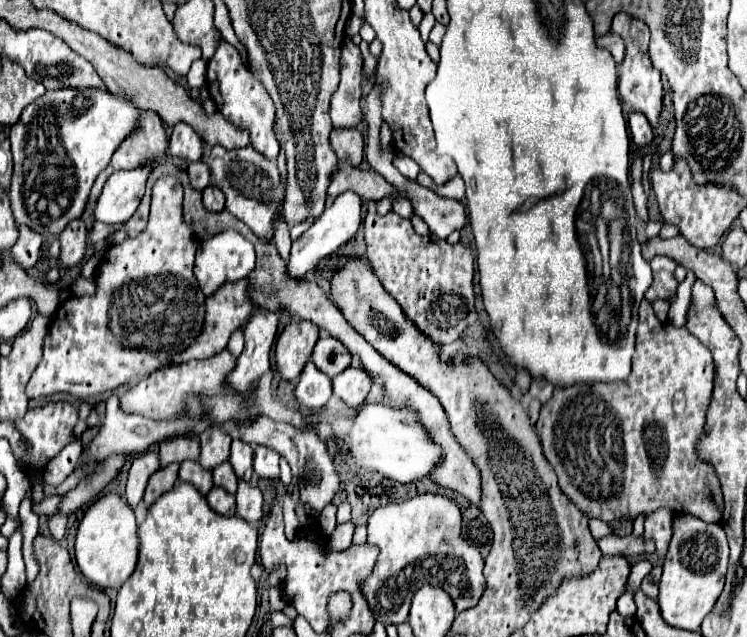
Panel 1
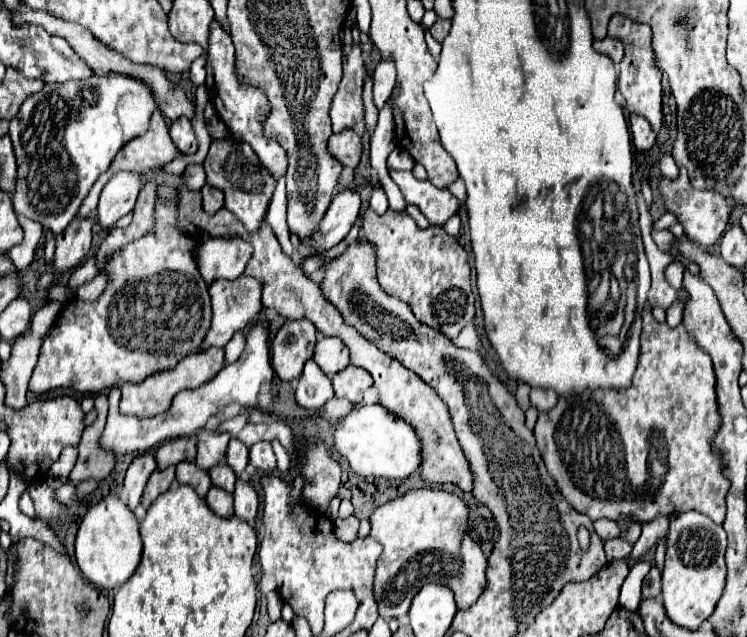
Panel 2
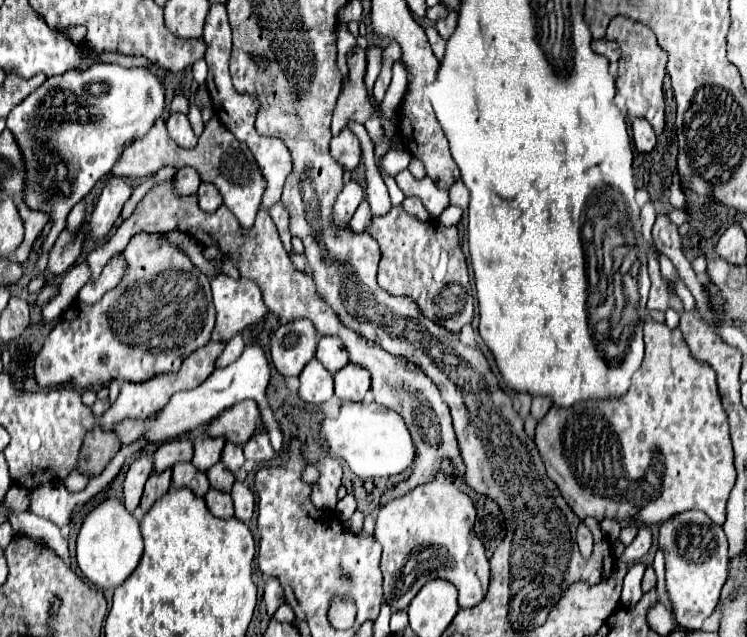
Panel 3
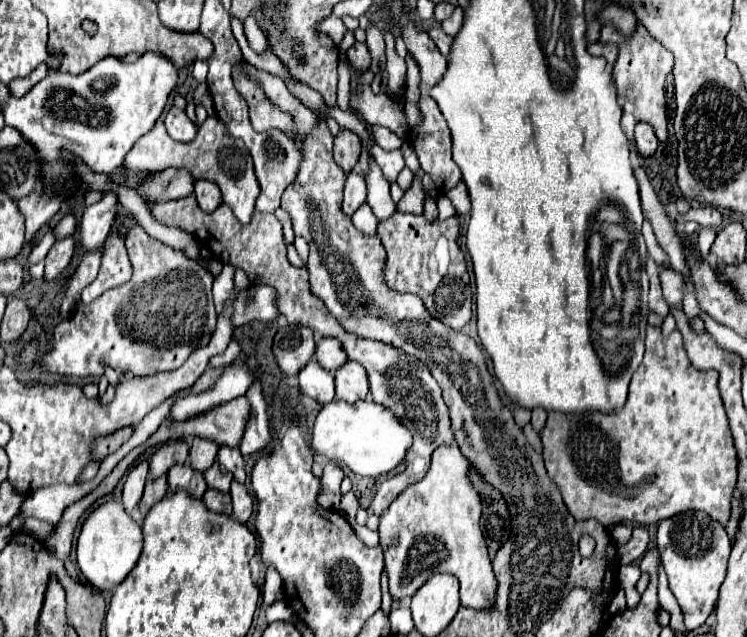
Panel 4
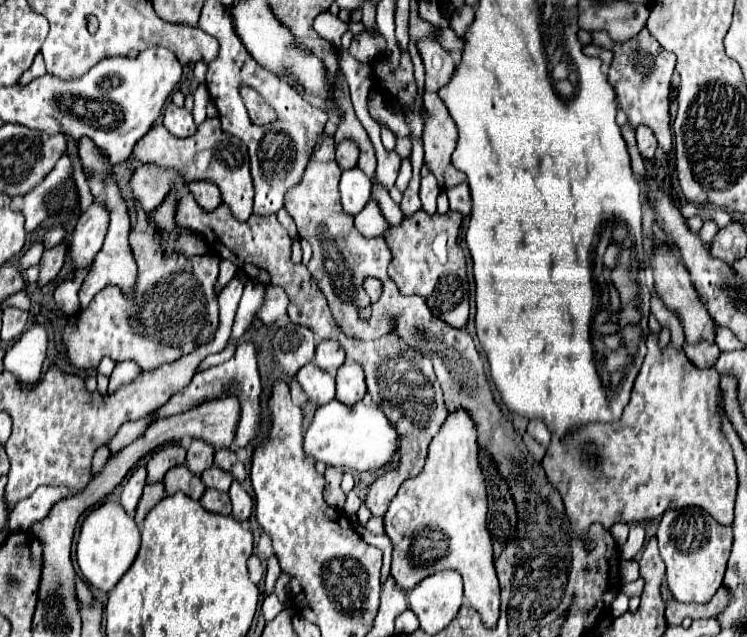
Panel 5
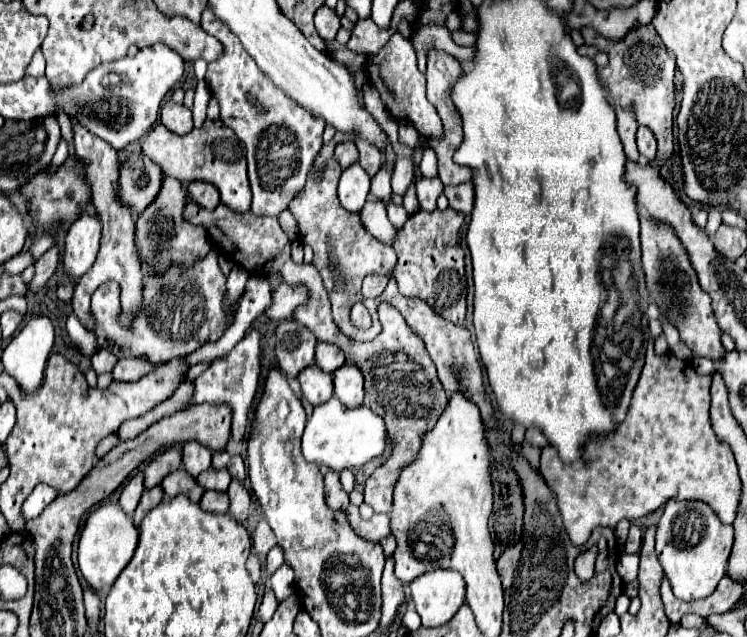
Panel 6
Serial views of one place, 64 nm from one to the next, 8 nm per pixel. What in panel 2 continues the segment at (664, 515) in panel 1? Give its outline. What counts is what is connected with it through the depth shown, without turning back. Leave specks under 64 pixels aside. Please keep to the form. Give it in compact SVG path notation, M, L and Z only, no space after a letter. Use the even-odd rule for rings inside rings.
M658 518L654 522L642 524L642 534L640 534L638 542L634 542L630 558L632 560L642 558L656 544L656 540L658 540L658 550L660 550L660 546L664 544L664 538L666 538L666 530L668 530L668 518Z

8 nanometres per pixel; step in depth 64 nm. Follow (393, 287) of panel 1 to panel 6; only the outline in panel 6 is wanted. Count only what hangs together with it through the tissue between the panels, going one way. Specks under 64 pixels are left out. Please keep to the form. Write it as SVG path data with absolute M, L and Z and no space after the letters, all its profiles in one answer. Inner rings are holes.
M452 208L412 214L406 224L398 230L392 248L398 254L398 264L392 276L400 286L400 294L420 298L428 302L436 314L454 322L464 324L466 318L466 276L464 276L464 250L458 244L464 214Z

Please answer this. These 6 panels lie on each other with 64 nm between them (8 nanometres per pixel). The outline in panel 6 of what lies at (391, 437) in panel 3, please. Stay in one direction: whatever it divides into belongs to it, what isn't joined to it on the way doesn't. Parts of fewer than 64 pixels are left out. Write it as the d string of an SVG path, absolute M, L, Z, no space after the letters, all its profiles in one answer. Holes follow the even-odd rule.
M336 396L328 402L318 404L312 416L306 422L306 430L302 436L302 452L308 462L324 464L330 470L344 470L344 468L360 468L370 458L382 454L386 442L386 428L380 416L376 416L368 406L358 406L354 410L346 408Z

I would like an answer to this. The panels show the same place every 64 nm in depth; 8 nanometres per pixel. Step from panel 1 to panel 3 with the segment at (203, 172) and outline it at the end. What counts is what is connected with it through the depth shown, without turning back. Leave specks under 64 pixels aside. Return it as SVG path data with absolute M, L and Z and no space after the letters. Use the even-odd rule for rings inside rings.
M186 166L186 168L180 168L178 174L172 176L172 192L176 196L188 196L188 194L196 194L200 186L200 176L196 174L194 168Z

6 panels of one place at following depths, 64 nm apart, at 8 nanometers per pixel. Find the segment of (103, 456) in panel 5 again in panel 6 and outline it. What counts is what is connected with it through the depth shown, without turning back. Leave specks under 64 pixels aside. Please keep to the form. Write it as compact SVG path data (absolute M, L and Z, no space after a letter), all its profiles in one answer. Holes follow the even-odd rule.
M117 432L104 438L96 448L96 462L105 456L116 444L118 444L119 438Z

